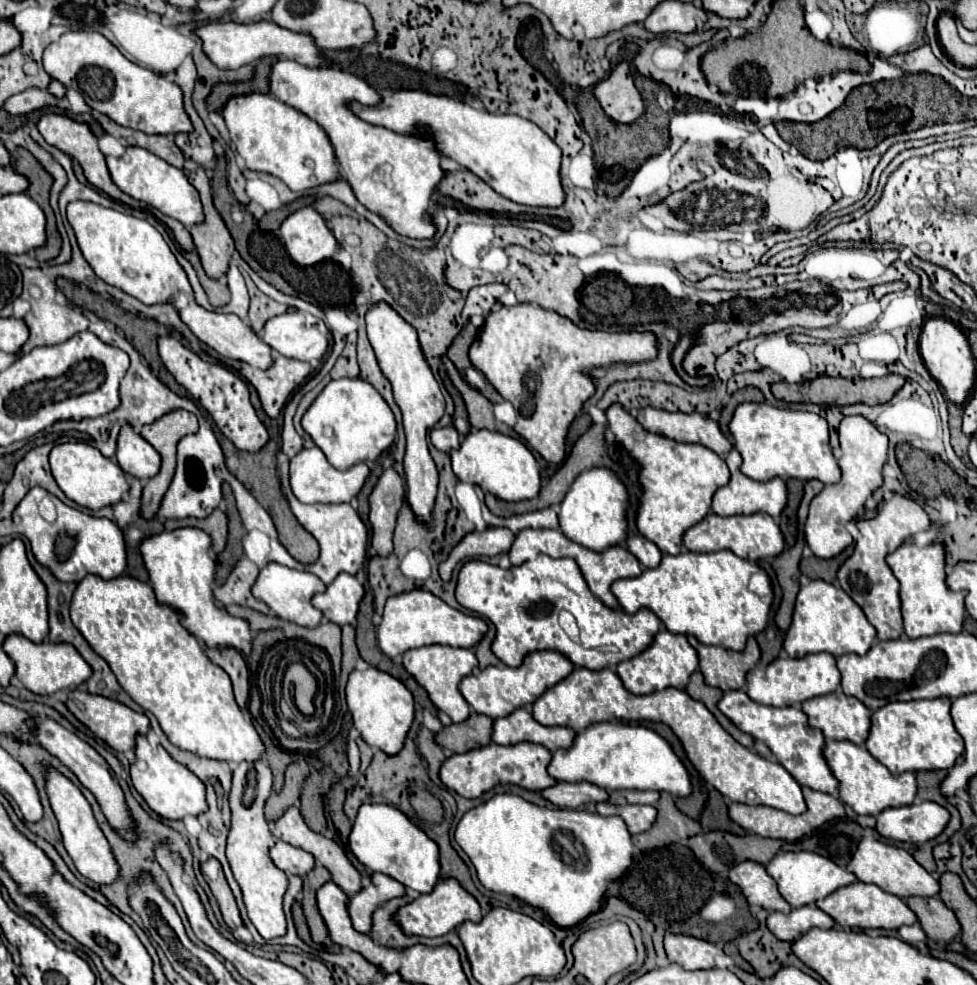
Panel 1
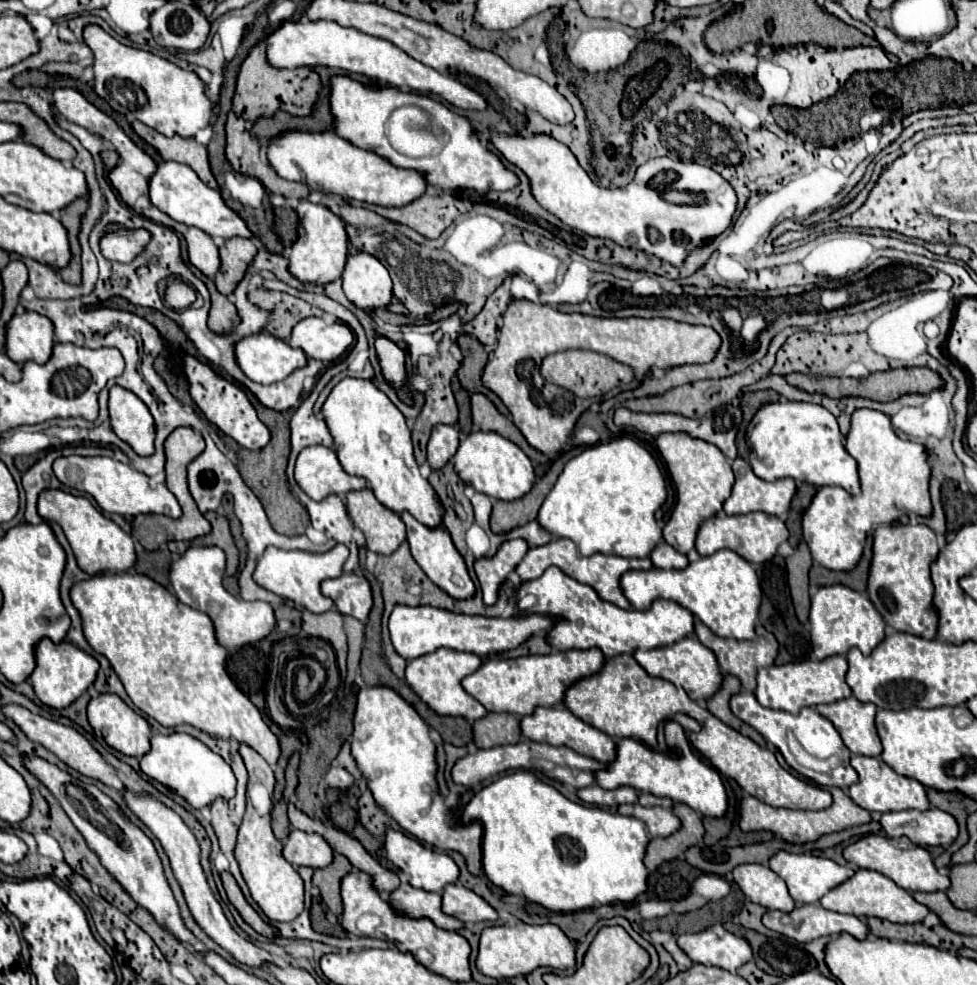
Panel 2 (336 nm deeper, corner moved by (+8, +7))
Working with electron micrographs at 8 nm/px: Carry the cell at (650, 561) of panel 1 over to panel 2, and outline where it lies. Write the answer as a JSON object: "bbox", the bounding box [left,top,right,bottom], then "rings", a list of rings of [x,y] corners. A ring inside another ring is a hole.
{"bbox":[651,543,689,569],"rings":[[[659,543],[653,553],[651,553],[651,561],[655,567],[659,569],[685,569],[689,565],[687,555],[675,551],[669,543]]]}

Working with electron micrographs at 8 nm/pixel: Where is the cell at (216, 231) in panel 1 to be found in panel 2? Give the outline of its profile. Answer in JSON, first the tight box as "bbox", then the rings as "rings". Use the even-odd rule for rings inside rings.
{"bbox":[215,237,257,295],"rings":[[[231,237],[225,241],[219,253],[221,253],[221,269],[215,275],[215,285],[219,293],[231,295],[239,285],[239,281],[245,277],[253,257],[257,255],[257,247],[251,239]]]}

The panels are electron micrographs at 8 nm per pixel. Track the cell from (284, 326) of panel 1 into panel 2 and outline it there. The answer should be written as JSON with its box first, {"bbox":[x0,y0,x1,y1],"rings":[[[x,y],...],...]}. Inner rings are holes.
{"bbox":[289,317,355,363],"rings":[[[309,317],[293,327],[289,345],[301,347],[313,359],[333,363],[351,347],[353,339],[355,335],[345,323]]]}

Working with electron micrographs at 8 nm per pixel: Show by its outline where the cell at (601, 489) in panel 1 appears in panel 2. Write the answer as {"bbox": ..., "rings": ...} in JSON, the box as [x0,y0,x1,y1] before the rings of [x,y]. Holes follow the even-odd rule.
{"bbox":[537,437,667,557],"rings":[[[619,437],[609,443],[597,443],[587,447],[583,453],[573,457],[563,473],[559,475],[555,487],[545,497],[537,521],[551,535],[571,539],[581,555],[621,555],[621,557],[649,557],[651,551],[663,541],[661,527],[655,521],[655,511],[667,501],[667,487],[657,461],[647,449],[629,437]]]}

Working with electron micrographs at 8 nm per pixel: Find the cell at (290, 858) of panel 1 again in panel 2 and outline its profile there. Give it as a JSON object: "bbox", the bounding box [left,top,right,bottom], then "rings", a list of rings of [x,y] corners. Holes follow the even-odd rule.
{"bbox":[283,829,333,869],"rings":[[[293,829],[285,841],[283,857],[295,867],[307,865],[317,869],[317,867],[327,867],[333,861],[333,849],[317,833],[305,833]]]}

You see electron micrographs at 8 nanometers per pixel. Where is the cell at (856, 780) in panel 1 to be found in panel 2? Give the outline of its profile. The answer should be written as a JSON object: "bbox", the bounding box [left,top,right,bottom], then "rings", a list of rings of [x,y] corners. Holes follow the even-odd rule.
{"bbox":[849,755,931,813],"rings":[[[853,755],[851,757],[851,765],[859,773],[859,783],[851,785],[849,797],[859,807],[863,807],[867,811],[879,811],[879,813],[905,811],[905,809],[927,811],[931,807],[931,803],[927,799],[927,789],[919,781],[907,779],[907,777],[895,773],[885,761],[879,761],[875,757],[865,757],[865,755]]]}

